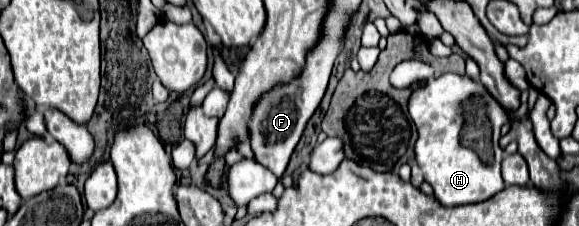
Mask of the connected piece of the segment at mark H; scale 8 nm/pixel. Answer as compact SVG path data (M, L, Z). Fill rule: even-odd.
M457 73L433 77L411 93L409 115L417 127L415 163L441 205L479 203L505 187L501 177L503 151L499 147L499 131L505 123L511 123L511 115L487 93L481 81ZM471 97L477 97L481 107L461 111L461 103Z

